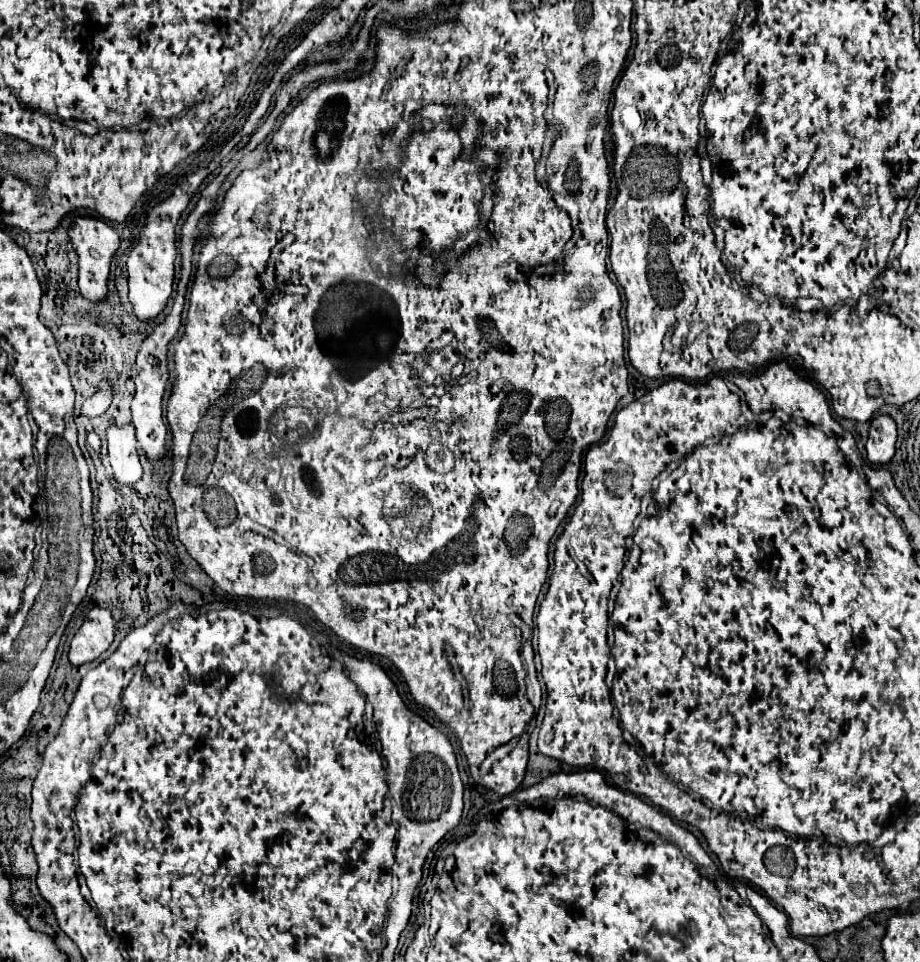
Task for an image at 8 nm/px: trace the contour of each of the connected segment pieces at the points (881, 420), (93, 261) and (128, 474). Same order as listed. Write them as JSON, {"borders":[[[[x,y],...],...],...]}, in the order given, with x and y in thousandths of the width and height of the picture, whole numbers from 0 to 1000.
{"borders":[[[[955,431],[947,438],[942,456],[942,475],[949,483],[964,483],[973,473],[975,444],[966,431]]],[[[82,226],[75,248],[86,263],[86,302],[97,313],[114,313],[116,309],[116,290],[118,290],[118,275],[129,259],[129,244],[123,236],[118,236],[110,228],[101,226]]],[[[118,444],[116,448],[118,458],[118,477],[123,485],[123,500],[129,504],[140,504],[153,498],[153,481],[149,473],[149,458],[147,458],[147,444]]]]}

